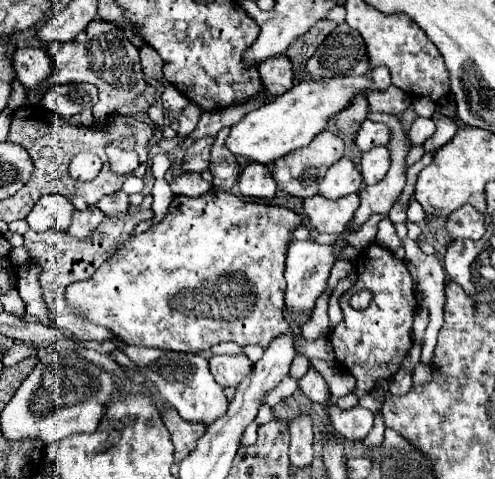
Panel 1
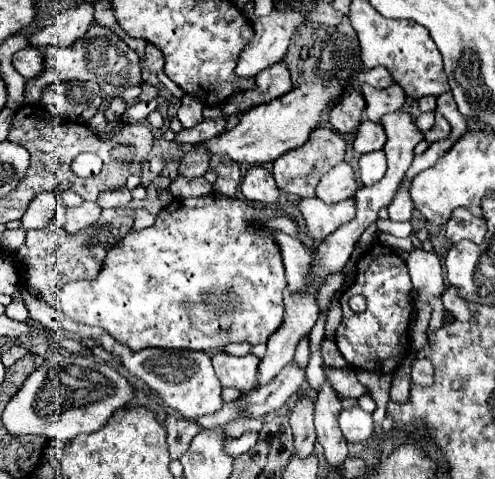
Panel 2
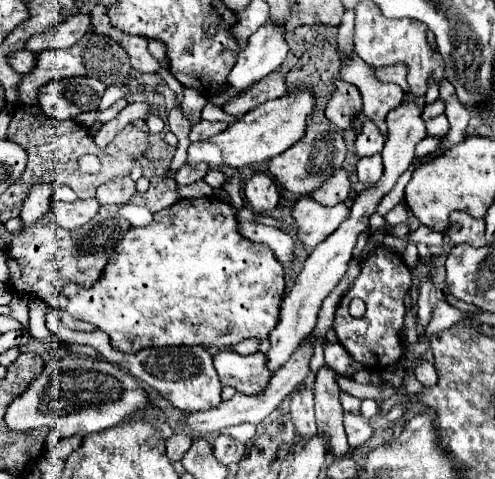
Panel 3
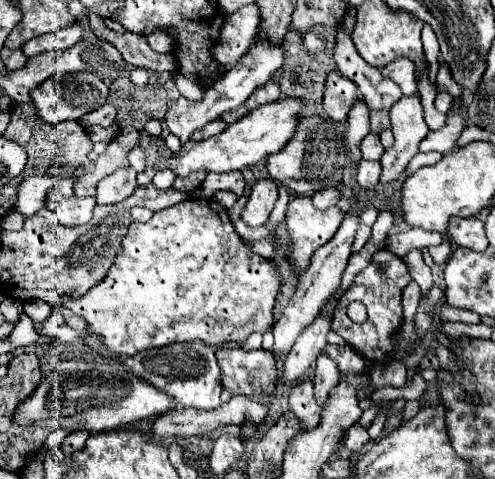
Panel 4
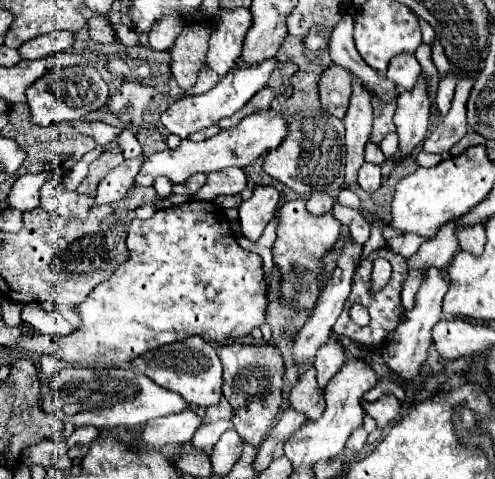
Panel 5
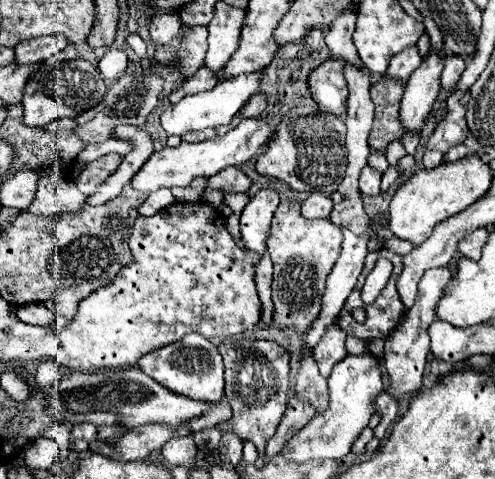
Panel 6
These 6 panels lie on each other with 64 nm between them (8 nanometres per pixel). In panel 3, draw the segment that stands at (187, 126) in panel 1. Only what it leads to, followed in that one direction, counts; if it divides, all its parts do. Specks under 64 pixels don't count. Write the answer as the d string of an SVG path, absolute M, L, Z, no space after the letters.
M184 88L182 112L184 112L184 116L188 116L188 120L200 122L200 112L202 112L204 104L206 104L206 98L200 92L196 92L192 88Z

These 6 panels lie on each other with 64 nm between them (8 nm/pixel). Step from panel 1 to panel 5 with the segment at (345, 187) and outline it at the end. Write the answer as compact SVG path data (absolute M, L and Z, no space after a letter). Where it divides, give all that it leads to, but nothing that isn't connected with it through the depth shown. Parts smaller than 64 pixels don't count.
M314 192L310 198L308 198L308 210L312 214L324 214L328 210L332 210L336 204L336 200L328 194L328 192Z

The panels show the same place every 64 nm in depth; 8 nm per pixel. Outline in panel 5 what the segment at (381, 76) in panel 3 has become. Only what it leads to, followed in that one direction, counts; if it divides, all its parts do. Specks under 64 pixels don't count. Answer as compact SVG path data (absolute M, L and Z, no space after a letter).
M408 54L394 56L386 70L386 78L396 82L402 90L412 90L418 76L420 76L420 64L416 56L408 56Z

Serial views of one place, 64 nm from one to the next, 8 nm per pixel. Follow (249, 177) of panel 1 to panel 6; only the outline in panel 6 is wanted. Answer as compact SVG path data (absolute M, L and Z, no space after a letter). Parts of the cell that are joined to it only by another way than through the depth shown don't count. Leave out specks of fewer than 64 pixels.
M260 190L246 208L242 210L240 216L240 226L242 226L242 240L246 242L246 248L264 254L266 252L266 236L270 232L270 222L280 204L280 198L274 190Z

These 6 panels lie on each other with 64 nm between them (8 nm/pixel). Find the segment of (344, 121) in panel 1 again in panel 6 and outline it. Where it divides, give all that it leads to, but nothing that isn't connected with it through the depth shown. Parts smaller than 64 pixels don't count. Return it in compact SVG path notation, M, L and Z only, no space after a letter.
M330 58L318 66L308 78L308 88L322 112L334 116L342 116L346 112L348 84L344 84L344 64L340 64L340 60Z

